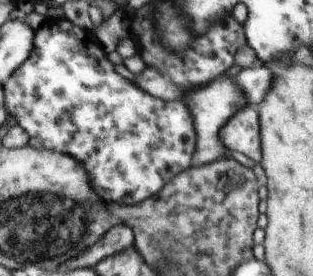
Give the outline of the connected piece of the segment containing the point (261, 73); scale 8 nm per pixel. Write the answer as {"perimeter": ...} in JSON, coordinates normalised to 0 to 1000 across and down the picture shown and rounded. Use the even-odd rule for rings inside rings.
{"perimeter":[[[827,232],[773,250],[751,279],[754,308],[780,333],[796,377],[827,377],[859,333],[875,290],[875,264],[847,236]]]}

